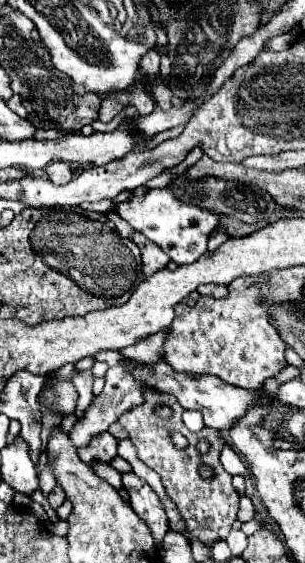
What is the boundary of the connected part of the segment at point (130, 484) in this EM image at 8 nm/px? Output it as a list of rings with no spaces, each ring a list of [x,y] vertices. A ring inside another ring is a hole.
[[[126,473],[126,479],[122,479],[124,489],[130,495],[130,505],[134,513],[146,521],[152,537],[156,541],[162,541],[164,533],[168,531],[168,517],[164,513],[164,507],[158,499],[158,495],[152,491],[152,487],[140,479],[136,473]]]

